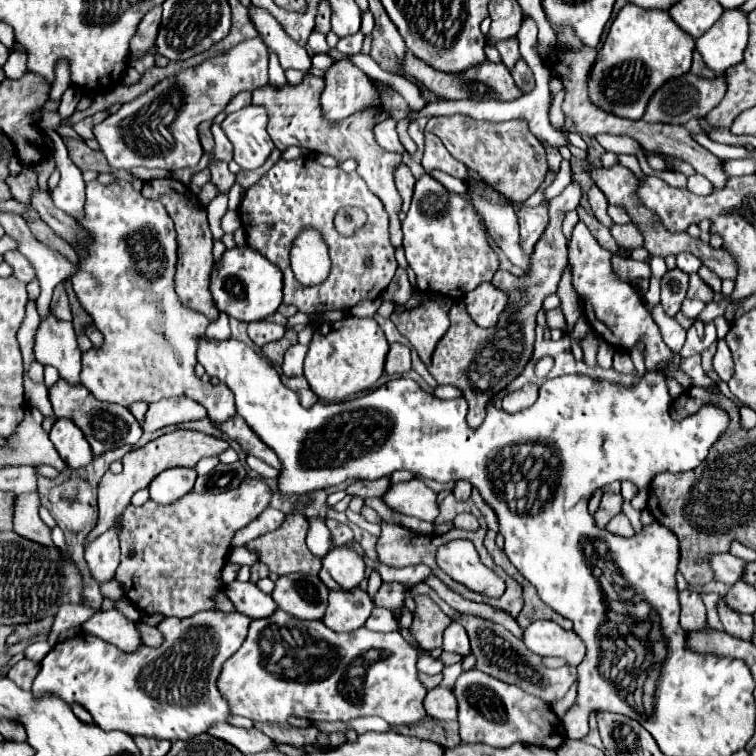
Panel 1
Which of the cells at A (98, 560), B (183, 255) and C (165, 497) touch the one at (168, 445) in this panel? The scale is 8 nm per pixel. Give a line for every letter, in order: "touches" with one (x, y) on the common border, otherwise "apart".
A: touches (106, 530)
B: apart
C: touches (167, 469)

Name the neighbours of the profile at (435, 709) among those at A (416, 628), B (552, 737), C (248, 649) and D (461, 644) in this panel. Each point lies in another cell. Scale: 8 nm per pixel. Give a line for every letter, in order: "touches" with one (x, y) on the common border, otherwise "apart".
A: apart
B: touches (456, 701)
C: touches (422, 703)
D: apart

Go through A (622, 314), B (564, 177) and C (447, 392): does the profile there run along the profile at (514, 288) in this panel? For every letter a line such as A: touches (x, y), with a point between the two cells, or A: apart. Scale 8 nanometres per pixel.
A: touches (565, 253)
B: touches (560, 192)
C: touches (453, 386)

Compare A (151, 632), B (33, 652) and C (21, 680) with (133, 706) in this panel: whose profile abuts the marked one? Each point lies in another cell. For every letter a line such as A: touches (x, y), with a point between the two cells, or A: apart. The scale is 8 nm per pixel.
A: touches (161, 639)
B: touches (46, 655)
C: touches (35, 677)

